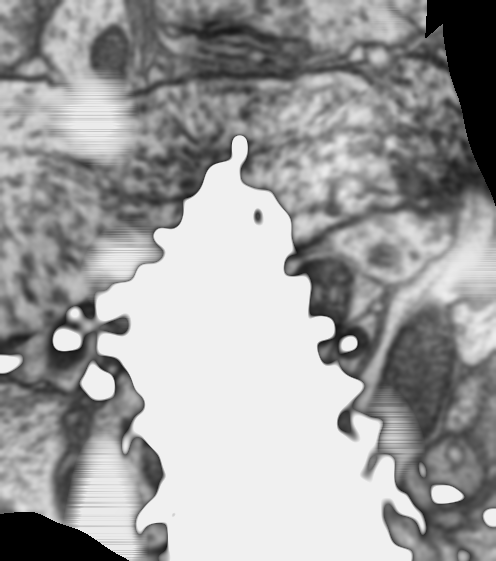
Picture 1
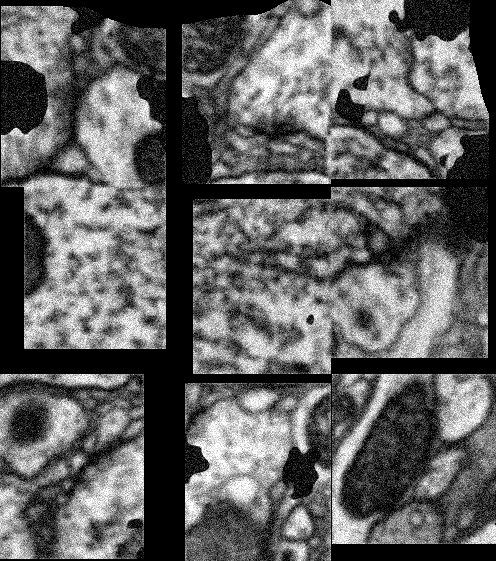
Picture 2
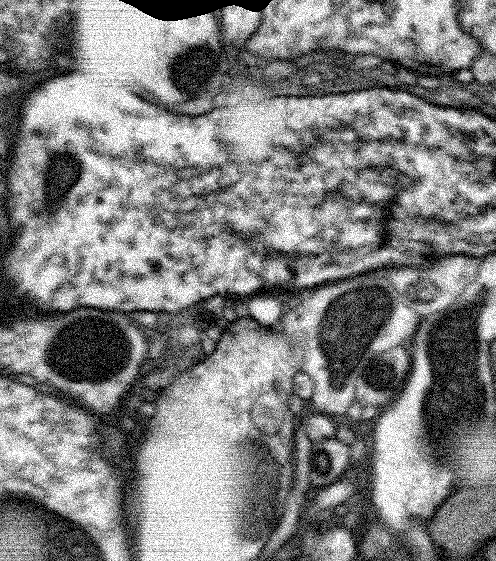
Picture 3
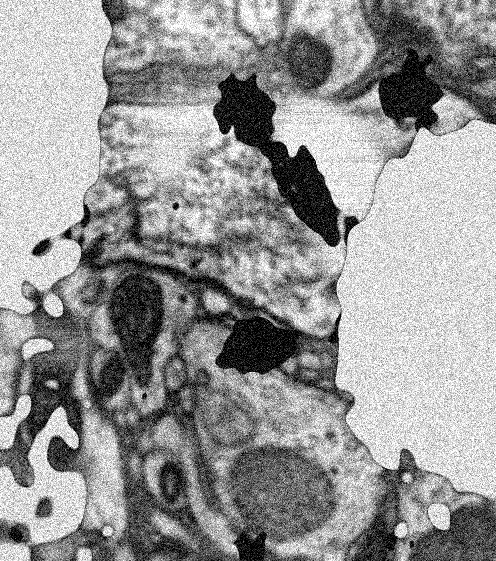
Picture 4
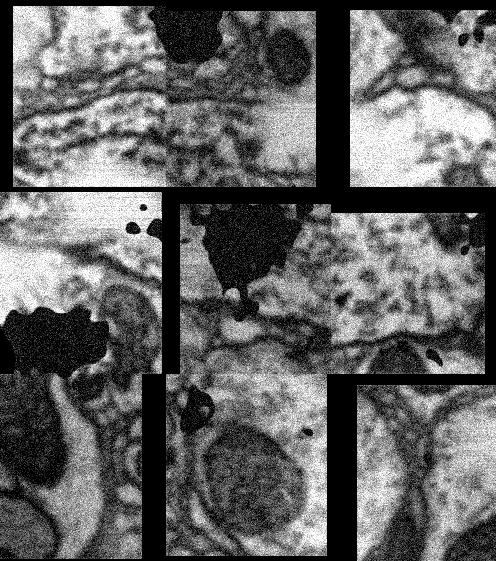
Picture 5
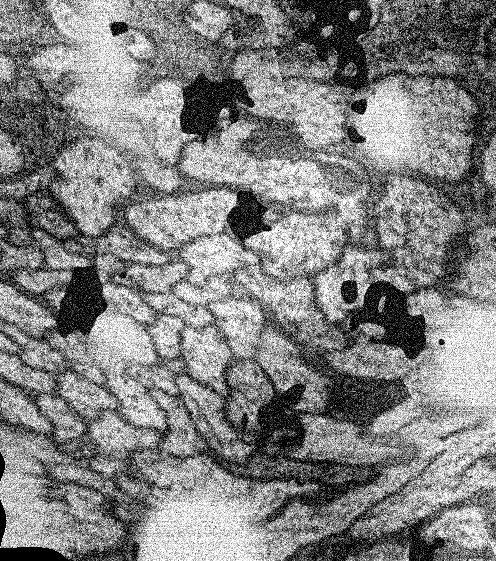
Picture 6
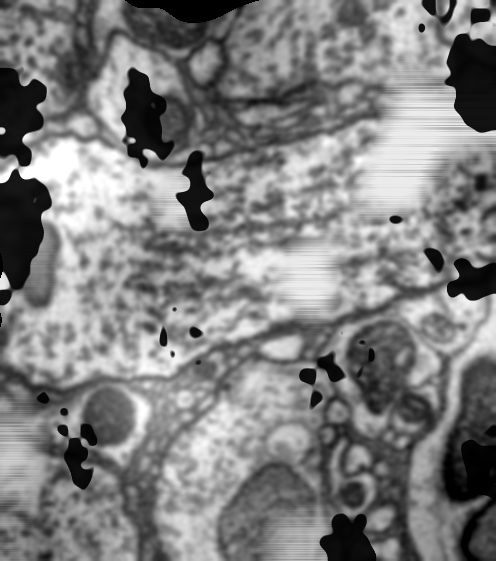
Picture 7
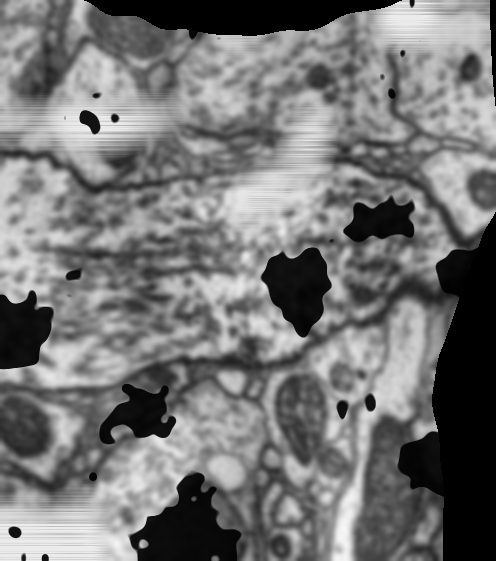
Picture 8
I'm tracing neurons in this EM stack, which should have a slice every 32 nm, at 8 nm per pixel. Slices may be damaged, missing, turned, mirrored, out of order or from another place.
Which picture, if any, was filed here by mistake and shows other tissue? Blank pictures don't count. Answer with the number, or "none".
6

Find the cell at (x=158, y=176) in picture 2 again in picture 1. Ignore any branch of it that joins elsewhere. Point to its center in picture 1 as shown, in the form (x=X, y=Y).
(x=90, y=34)

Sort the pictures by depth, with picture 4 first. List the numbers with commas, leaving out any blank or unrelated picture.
4, 3, 5, 7, 8, 1, 2

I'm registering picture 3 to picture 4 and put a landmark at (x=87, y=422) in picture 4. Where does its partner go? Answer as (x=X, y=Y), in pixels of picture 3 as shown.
(x=416, y=412)

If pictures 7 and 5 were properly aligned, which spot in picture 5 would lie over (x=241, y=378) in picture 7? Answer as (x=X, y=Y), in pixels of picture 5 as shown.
(x=283, y=356)

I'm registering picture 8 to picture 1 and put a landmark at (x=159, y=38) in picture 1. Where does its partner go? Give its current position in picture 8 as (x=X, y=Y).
(x=175, y=136)

